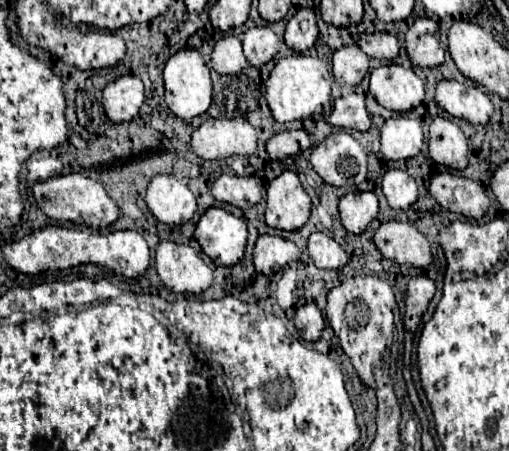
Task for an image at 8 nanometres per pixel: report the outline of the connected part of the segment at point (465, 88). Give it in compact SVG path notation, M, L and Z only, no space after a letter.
M441 80L435 90L435 100L451 116L471 124L487 124L493 114L489 96L473 82Z

